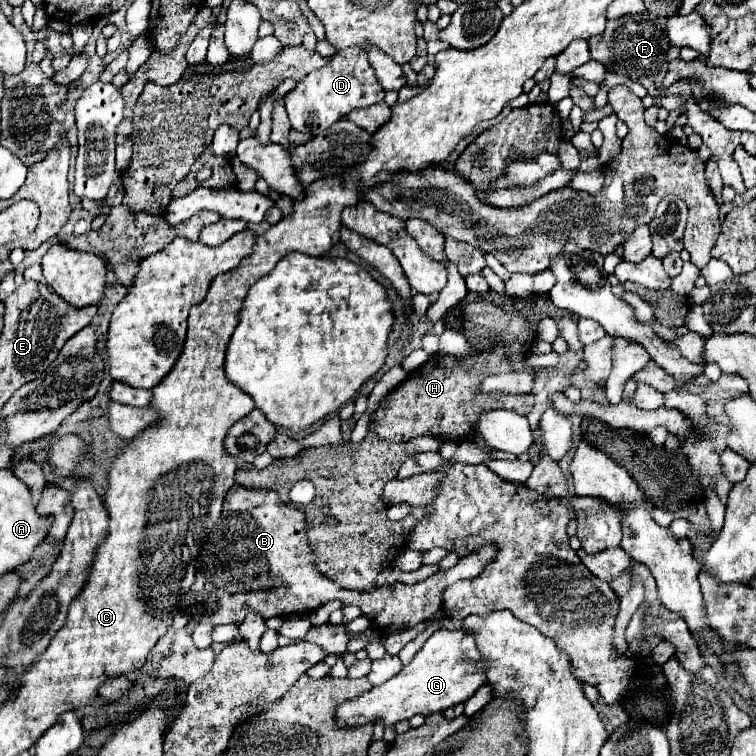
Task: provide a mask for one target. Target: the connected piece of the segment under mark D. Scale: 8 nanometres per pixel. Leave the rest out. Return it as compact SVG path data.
M349 46L345 50L339 50L331 58L331 64L299 80L297 86L291 90L291 94L287 94L285 104L287 104L291 128L299 132L309 132L315 136L327 130L333 122L345 118L351 110L377 104L383 100L383 96L385 96L385 90L375 78L375 72L367 60L367 54L357 46Z

